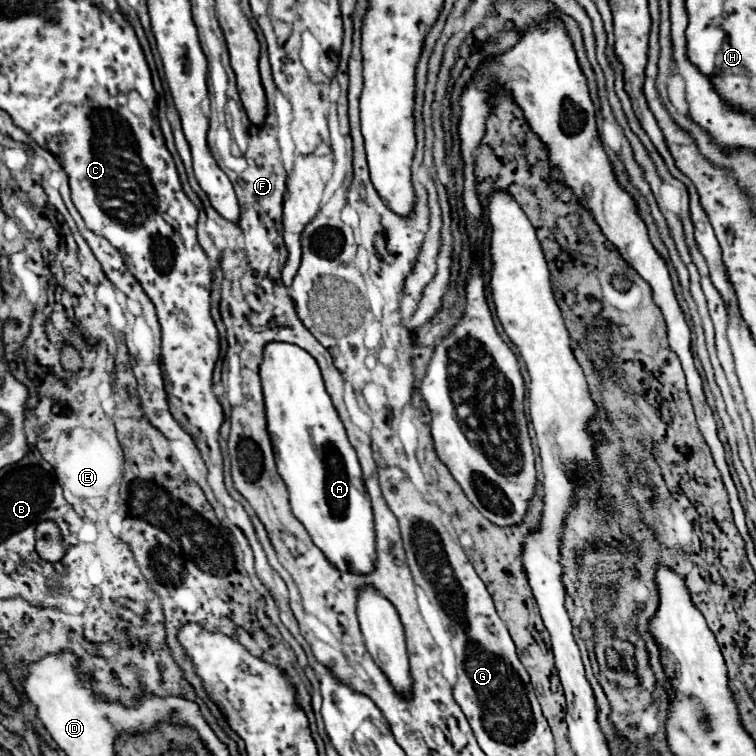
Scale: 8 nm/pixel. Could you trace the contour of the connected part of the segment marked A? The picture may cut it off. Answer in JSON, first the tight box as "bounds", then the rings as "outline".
{"bounds":[260,342,376,574],"outline":[[[268,342],[262,354],[260,380],[264,390],[266,420],[268,420],[268,432],[270,432],[272,448],[276,456],[276,466],[284,484],[288,486],[292,514],[304,524],[314,544],[326,554],[326,558],[338,570],[354,570],[362,574],[372,572],[374,560],[376,560],[376,540],[374,540],[374,520],[372,520],[370,498],[362,482],[362,470],[356,458],[356,450],[348,442],[346,428],[336,408],[332,406],[318,362],[304,348],[296,344]]]}

